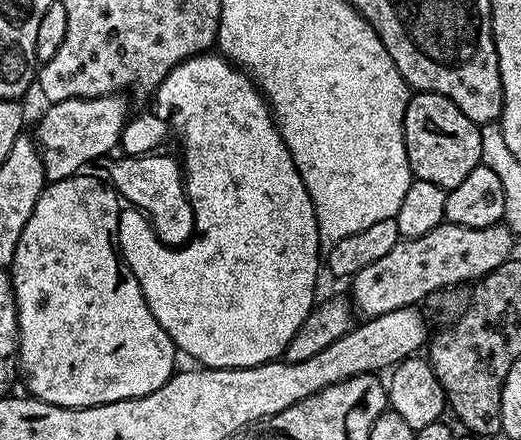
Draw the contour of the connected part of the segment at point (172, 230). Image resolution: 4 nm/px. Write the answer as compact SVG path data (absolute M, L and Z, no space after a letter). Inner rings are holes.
M161 153L120 156L117 160L107 156L103 158L101 167L107 172L108 181L120 197L147 217L162 244L182 246L194 233L195 215L192 204L188 202L180 161Z

